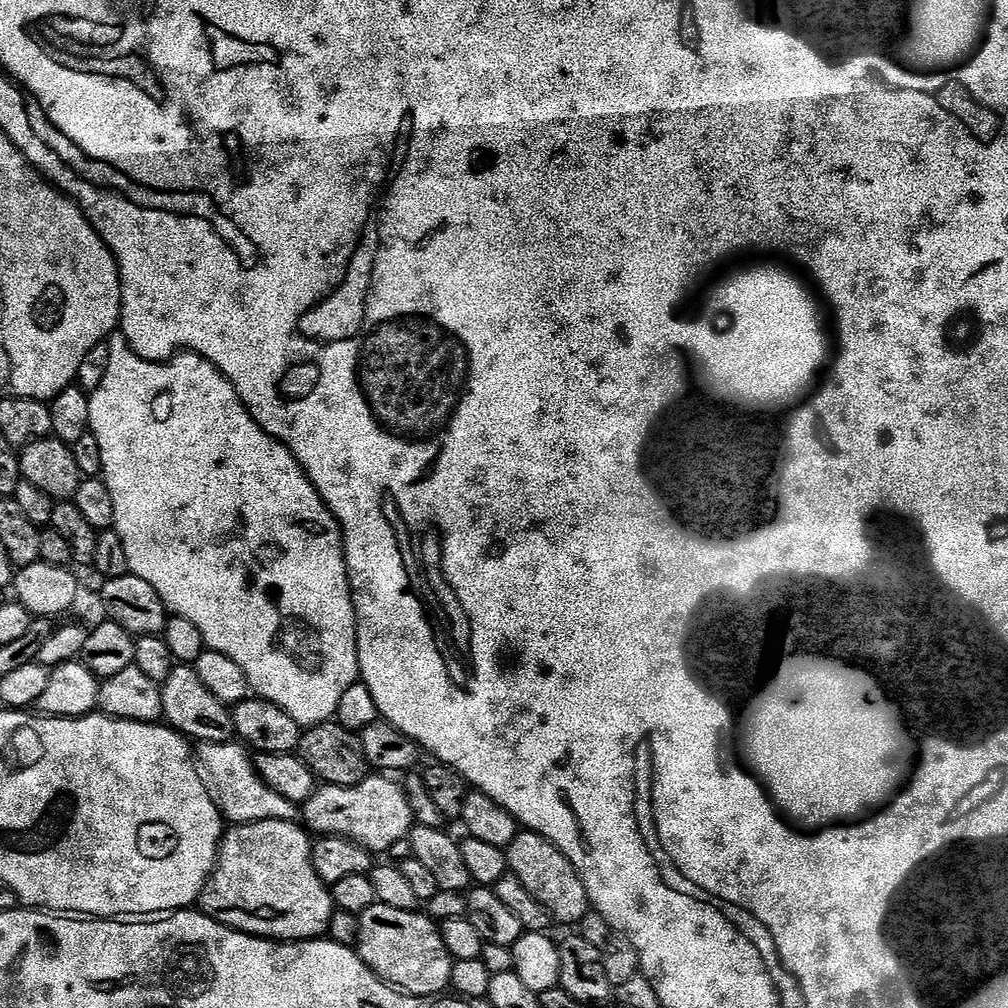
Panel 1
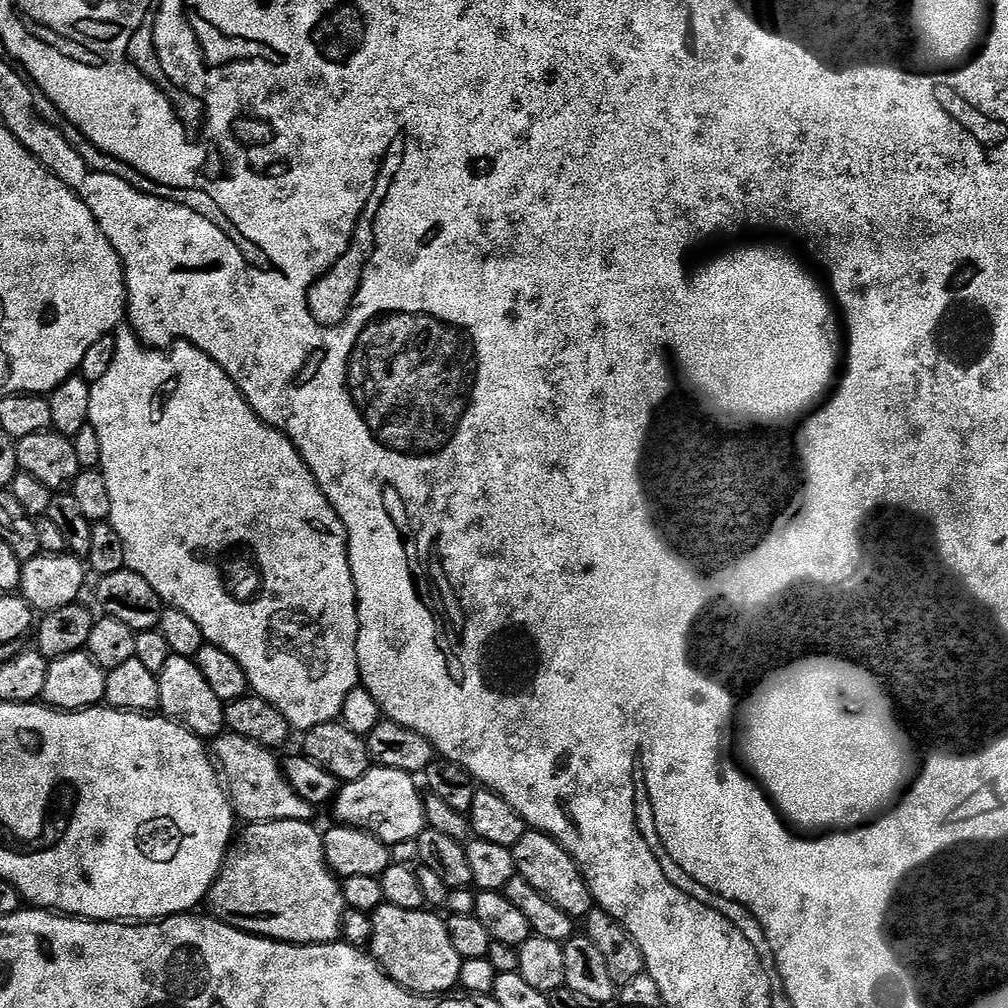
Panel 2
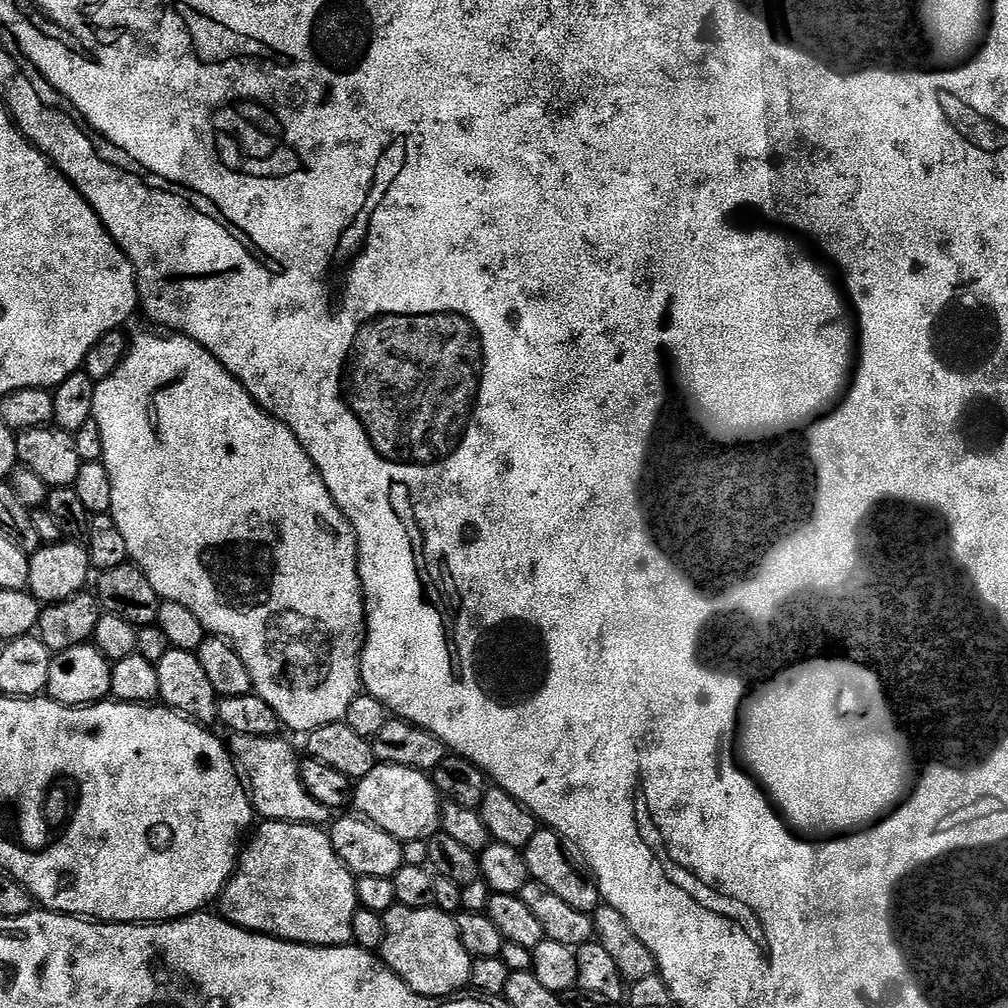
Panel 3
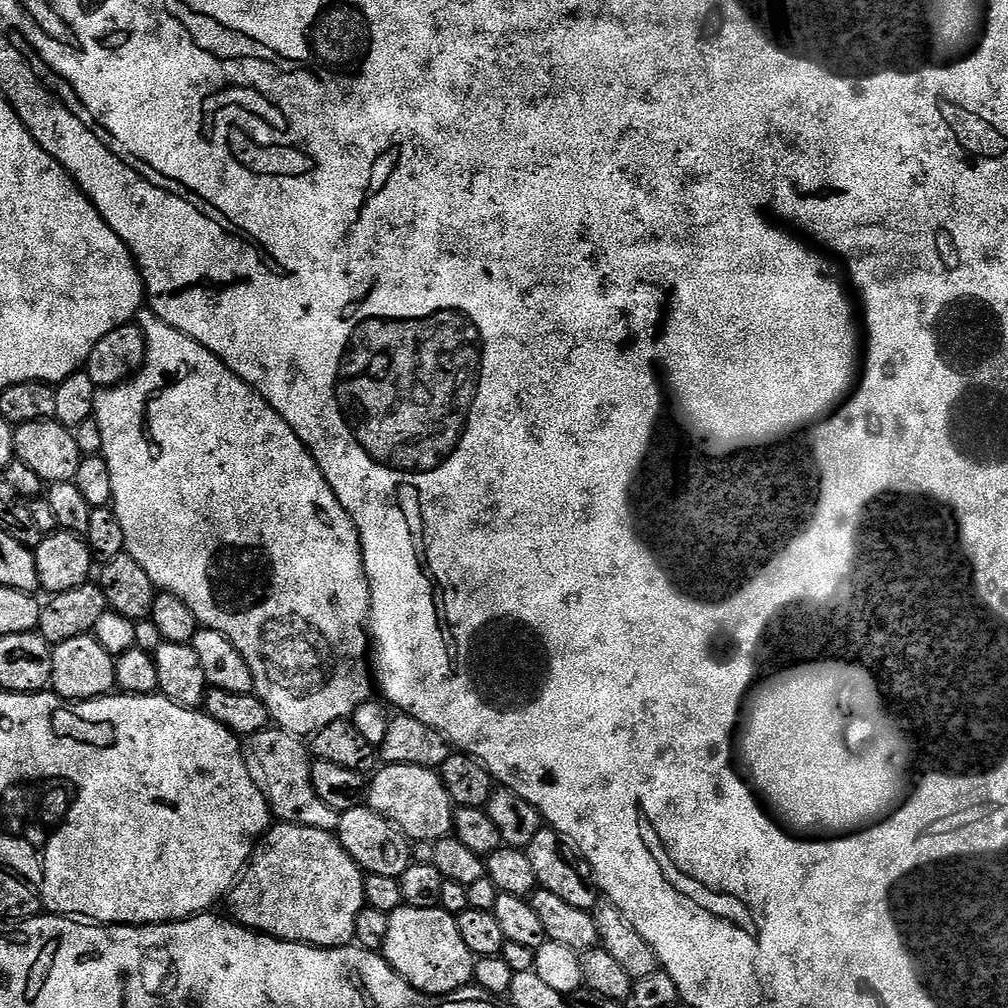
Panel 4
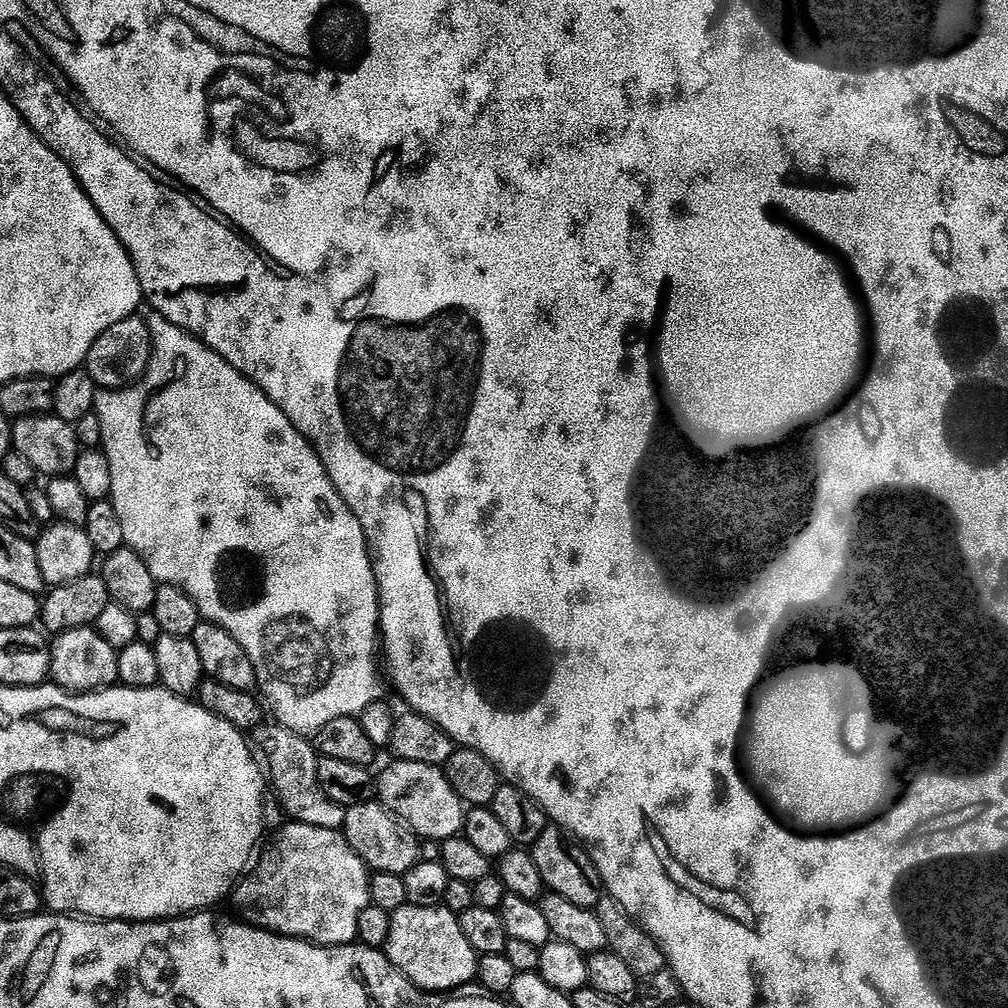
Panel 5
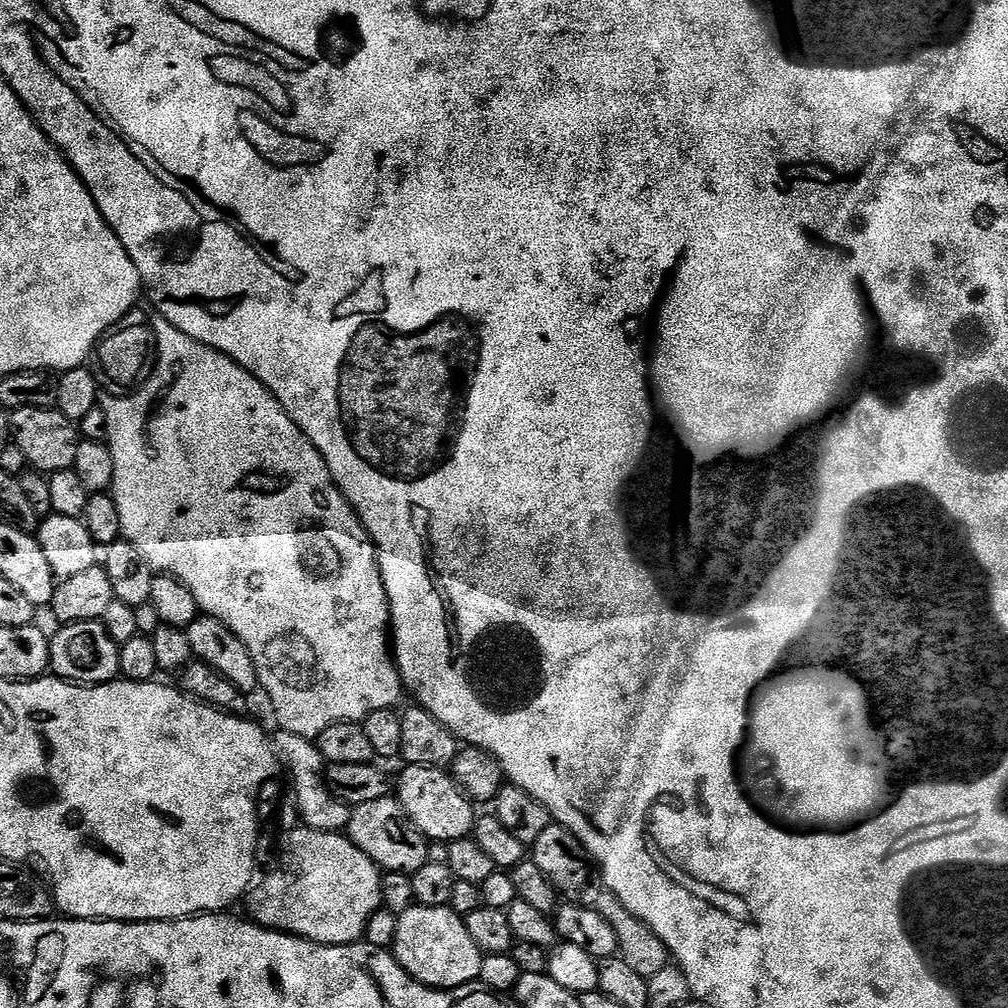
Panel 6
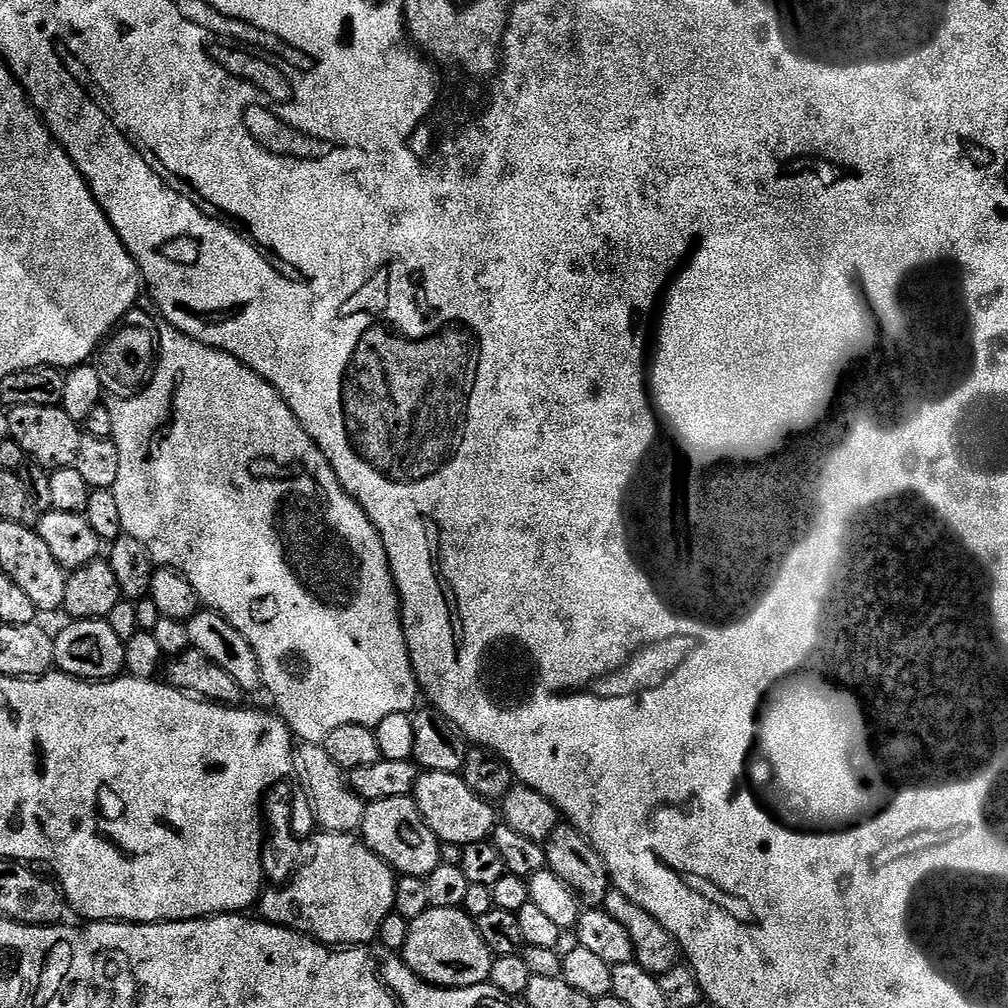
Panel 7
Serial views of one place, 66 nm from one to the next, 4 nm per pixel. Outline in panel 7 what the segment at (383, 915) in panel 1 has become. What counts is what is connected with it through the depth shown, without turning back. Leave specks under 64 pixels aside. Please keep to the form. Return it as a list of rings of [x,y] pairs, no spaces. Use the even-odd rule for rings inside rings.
[[[429,906],[409,923],[402,959],[414,975],[437,988],[469,988],[489,983],[494,957],[476,929],[476,921],[463,908]]]

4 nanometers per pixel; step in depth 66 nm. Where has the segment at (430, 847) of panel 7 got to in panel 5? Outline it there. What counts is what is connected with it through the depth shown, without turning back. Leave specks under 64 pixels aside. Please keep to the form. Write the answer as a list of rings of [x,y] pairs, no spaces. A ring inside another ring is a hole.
[[[379,799],[371,800],[347,809],[344,814],[342,829],[348,845],[362,858],[373,873],[385,872],[405,876],[410,869],[421,861],[420,845],[422,843],[416,831],[402,818],[380,803]]]

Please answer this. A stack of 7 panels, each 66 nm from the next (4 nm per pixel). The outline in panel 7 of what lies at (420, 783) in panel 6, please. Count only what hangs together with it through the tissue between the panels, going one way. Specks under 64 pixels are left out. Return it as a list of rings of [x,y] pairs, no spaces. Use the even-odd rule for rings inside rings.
[[[421,771],[416,780],[414,799],[422,818],[434,830],[440,843],[473,844],[489,839],[498,823],[496,812],[489,801],[477,796],[470,786],[466,786],[463,775],[454,772]]]

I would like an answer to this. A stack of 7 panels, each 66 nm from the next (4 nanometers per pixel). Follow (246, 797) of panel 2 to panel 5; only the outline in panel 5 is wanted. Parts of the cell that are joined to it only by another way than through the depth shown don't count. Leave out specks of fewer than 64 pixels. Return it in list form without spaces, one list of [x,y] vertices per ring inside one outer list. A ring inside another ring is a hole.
[[[265,722],[251,733],[250,740],[262,756],[264,751],[263,759],[266,761],[271,787],[272,784],[276,787],[277,798],[284,803],[285,810],[292,815],[289,817],[295,823],[322,826],[326,830],[343,829],[346,810],[326,798],[318,782],[318,753],[309,737],[300,736],[275,722]]]

